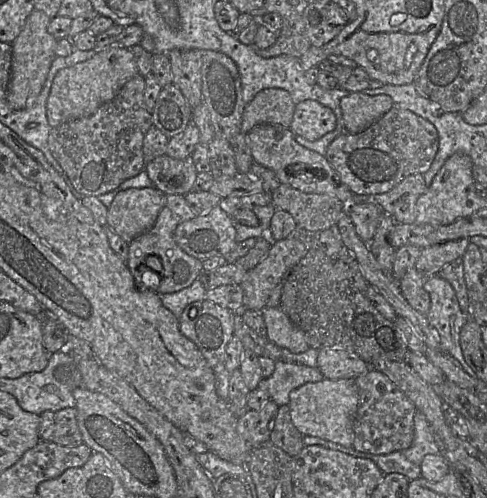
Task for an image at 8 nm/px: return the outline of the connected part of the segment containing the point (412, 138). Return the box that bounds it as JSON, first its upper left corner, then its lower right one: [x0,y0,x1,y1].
[324,107,437,194]

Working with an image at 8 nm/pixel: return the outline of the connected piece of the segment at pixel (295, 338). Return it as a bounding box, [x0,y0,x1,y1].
[260,307,310,353]

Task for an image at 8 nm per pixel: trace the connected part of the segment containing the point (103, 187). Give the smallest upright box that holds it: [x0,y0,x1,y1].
[48,74,153,196]

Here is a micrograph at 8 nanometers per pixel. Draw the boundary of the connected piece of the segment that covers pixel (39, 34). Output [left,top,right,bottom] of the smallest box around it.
[7,10,57,110]

